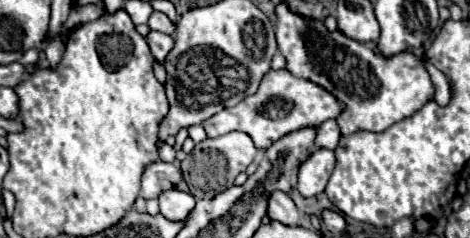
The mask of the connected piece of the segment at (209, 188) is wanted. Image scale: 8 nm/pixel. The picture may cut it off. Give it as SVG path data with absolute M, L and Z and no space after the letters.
M238 131L198 143L192 149L192 153L182 161L182 175L184 175L184 181L188 183L190 193L196 199L212 199L214 195L232 187L236 175L246 171L246 167L254 161L256 151L258 149L254 147L252 139L246 133L238 133Z

